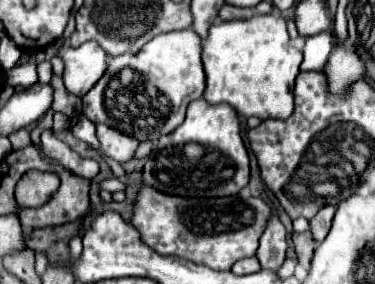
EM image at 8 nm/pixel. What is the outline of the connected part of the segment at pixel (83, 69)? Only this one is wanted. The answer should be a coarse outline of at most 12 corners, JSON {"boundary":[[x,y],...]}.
{"boundary":[[88,41],[62,45],[68,93],[84,97],[106,71],[106,53]]}

